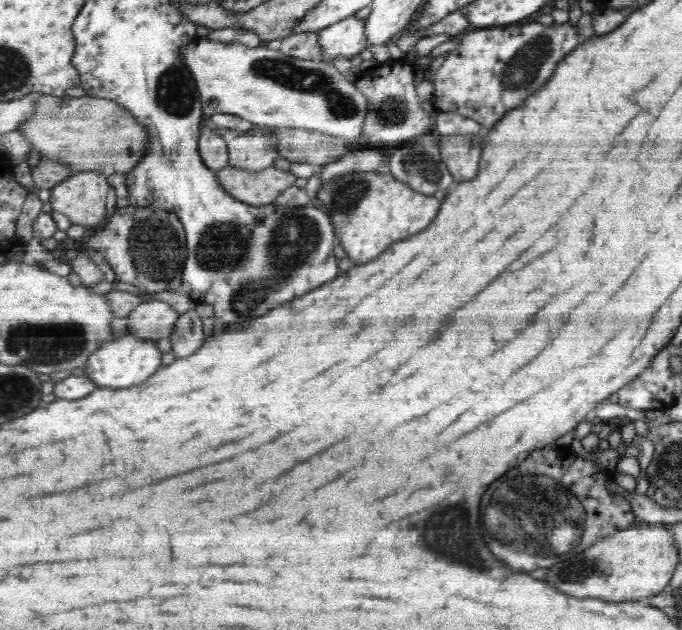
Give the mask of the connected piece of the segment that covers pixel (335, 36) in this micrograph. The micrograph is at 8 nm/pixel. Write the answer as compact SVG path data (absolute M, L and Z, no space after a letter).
M350 15L319 30L322 61L332 63L337 56L350 59L369 46L364 36L365 19Z

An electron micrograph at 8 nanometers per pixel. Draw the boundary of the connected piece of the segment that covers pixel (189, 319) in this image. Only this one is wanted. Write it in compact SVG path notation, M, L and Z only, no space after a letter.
M192 307L176 320L170 335L172 351L177 357L187 357L196 352L207 338L202 331L202 319Z

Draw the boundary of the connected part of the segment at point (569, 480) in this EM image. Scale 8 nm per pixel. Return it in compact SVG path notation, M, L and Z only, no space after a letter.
M570 446L535 450L516 468L496 480L482 498L482 536L492 554L514 572L552 568L560 556L590 548L597 540L634 525L635 514L628 499L610 493L606 470L574 453Z

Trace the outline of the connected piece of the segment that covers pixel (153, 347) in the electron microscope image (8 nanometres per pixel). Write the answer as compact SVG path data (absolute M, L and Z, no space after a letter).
M128 334L104 343L90 354L88 364L84 367L84 376L98 387L128 388L150 378L162 366L162 355L156 341Z

